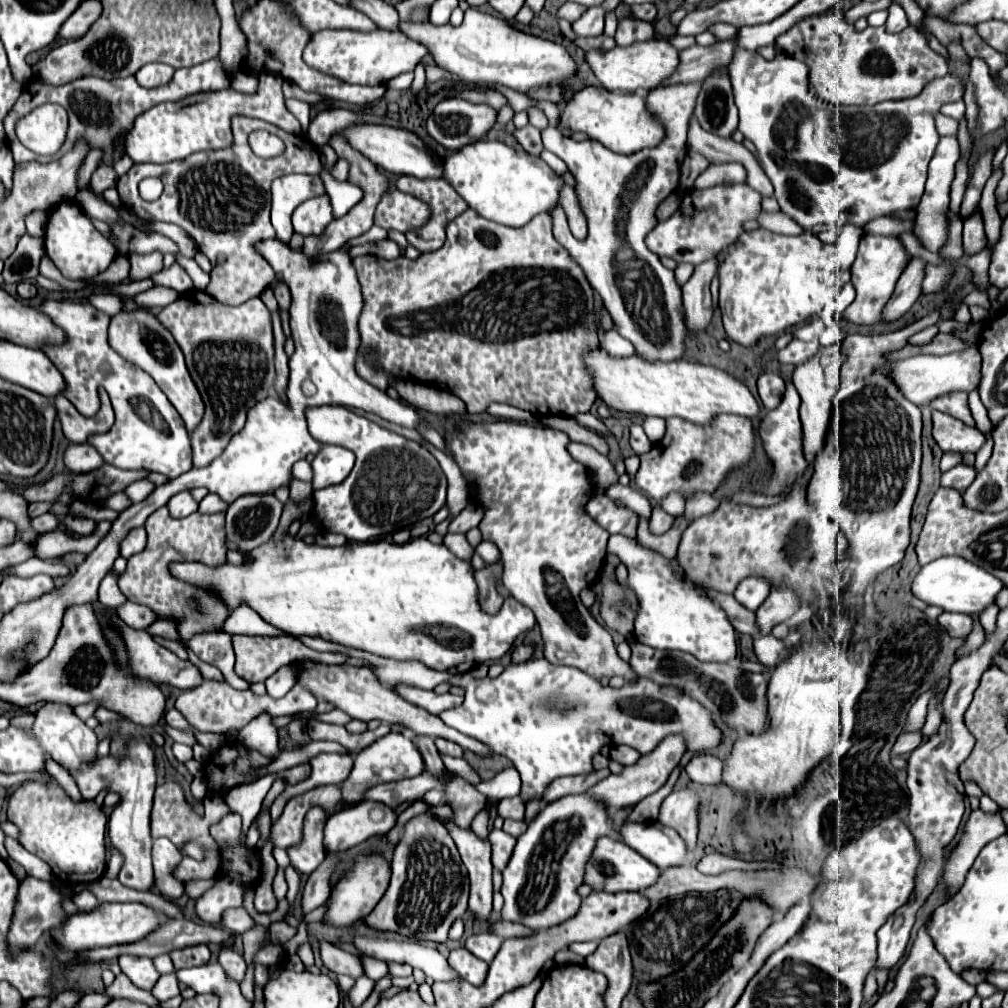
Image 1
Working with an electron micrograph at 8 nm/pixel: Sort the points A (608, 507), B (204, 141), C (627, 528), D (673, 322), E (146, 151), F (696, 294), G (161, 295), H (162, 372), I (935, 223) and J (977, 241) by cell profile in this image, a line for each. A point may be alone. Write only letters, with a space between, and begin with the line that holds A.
A C
B E
D
F
G
H
I
J

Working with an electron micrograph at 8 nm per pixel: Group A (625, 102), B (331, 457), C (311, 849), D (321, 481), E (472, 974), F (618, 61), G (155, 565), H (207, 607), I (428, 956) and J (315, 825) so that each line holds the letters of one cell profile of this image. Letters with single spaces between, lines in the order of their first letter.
A
B D
C J
E
F
G H
I

